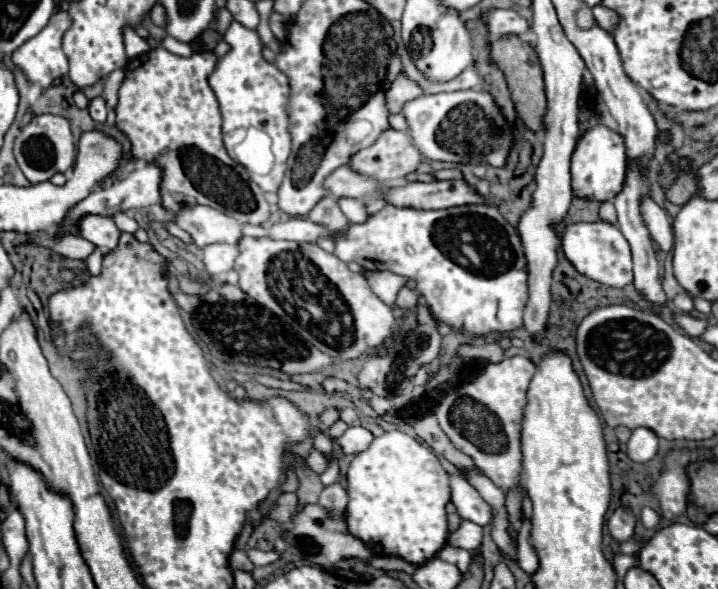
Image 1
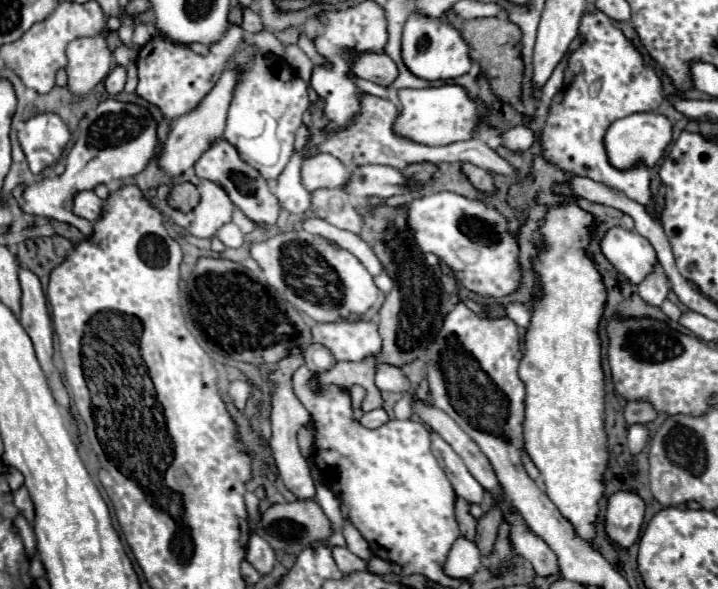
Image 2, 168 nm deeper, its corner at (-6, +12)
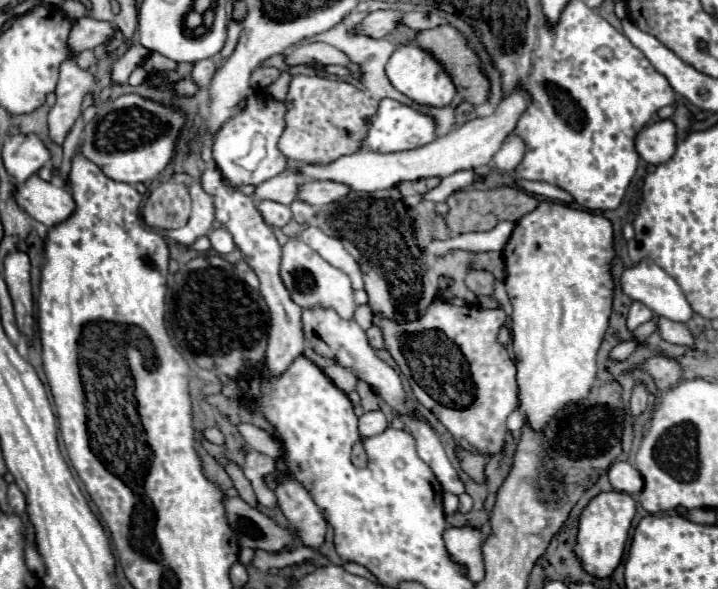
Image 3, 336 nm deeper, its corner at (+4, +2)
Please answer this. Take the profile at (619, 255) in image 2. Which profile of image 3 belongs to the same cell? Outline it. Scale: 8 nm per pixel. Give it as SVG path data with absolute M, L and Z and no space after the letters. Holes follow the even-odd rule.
M641 260L637 266L627 268L621 276L621 286L627 296L631 296L633 300L651 308L655 316L665 316L673 322L683 322L683 324L687 324L693 318L693 310L691 310L685 294L681 292L679 284L665 270L661 270L657 264L653 264L651 260Z

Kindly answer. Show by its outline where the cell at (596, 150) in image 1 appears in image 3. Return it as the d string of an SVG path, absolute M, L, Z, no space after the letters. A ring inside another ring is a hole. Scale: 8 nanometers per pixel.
M657 120L637 134L635 148L645 162L661 164L673 156L675 140L675 124L671 120Z

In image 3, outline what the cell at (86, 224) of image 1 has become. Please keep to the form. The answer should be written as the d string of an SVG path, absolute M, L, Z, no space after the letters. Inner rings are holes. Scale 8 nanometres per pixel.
M37 174L15 190L15 198L31 218L47 228L67 220L75 210L75 202L65 186L53 186Z

